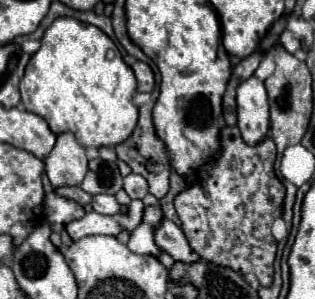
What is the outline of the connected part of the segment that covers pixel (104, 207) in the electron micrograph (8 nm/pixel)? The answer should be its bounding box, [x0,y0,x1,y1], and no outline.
[92,194,120,216]

